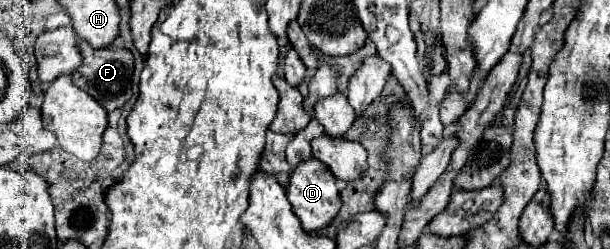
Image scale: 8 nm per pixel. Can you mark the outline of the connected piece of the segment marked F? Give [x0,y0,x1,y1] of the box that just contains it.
[71,40,133,112]

